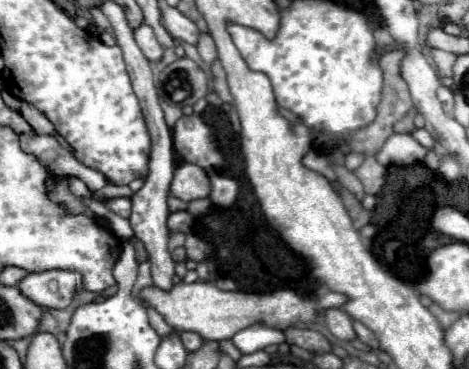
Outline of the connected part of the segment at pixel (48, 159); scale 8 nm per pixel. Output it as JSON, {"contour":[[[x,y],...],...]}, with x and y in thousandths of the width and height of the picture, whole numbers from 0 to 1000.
{"contour":[[[51,360],[43,371],[43,393],[55,415],[72,420],[102,463],[102,485],[98,485],[102,512],[115,512],[124,485],[149,480],[149,474],[171,480],[188,501],[192,518],[213,518],[217,507],[230,501],[230,491],[226,491],[226,480],[217,480],[217,469],[162,436],[162,425],[145,404],[136,404],[119,371]]]}

